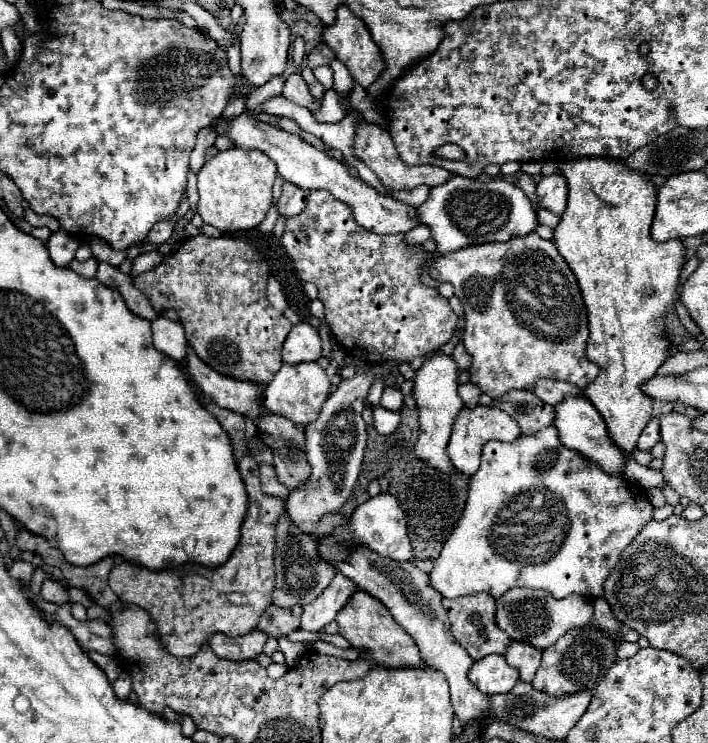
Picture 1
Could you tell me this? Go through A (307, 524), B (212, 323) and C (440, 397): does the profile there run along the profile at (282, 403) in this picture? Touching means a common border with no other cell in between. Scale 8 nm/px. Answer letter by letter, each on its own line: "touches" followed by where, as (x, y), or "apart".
A: touches (320, 410)
B: touches (275, 374)
C: apart

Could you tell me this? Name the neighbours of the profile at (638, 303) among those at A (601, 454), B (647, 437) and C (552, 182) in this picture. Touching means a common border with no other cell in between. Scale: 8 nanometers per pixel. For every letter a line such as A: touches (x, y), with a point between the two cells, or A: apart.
A: touches (606, 425)
B: touches (641, 431)
C: touches (567, 191)

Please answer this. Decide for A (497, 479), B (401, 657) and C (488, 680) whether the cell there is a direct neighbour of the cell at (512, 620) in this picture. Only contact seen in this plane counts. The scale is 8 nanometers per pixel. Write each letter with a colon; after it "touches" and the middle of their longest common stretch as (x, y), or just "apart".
A: touches (546, 592)
B: apart
C: apart

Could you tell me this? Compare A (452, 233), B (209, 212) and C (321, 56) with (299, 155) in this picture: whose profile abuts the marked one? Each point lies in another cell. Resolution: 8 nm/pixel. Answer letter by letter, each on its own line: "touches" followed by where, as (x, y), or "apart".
A: touches (418, 215)
B: touches (262, 152)
C: apart

